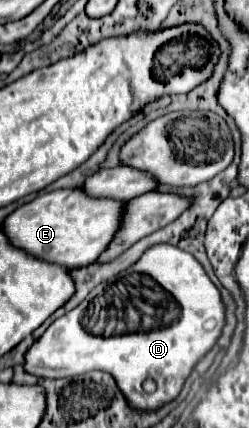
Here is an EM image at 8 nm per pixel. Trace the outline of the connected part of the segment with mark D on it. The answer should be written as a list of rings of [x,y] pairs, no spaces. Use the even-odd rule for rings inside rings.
[[[156,244],[146,250],[136,264],[98,284],[74,310],[54,320],[42,338],[28,350],[26,370],[46,378],[64,378],[102,370],[114,376],[116,386],[122,390],[126,404],[132,410],[154,412],[178,398],[194,366],[218,344],[224,326],[226,306],[220,290],[210,282],[202,264],[176,246]]]

